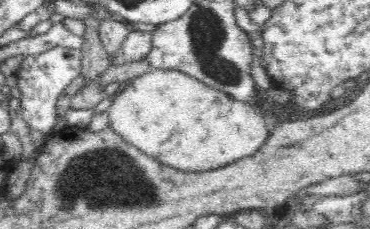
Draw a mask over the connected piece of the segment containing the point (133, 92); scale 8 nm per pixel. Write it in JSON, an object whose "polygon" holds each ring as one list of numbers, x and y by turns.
{"polygon":[[152,69,134,77,111,101,108,126,144,154,181,171,225,167,259,151,269,137,270,126,253,105,237,101,179,70]]}

